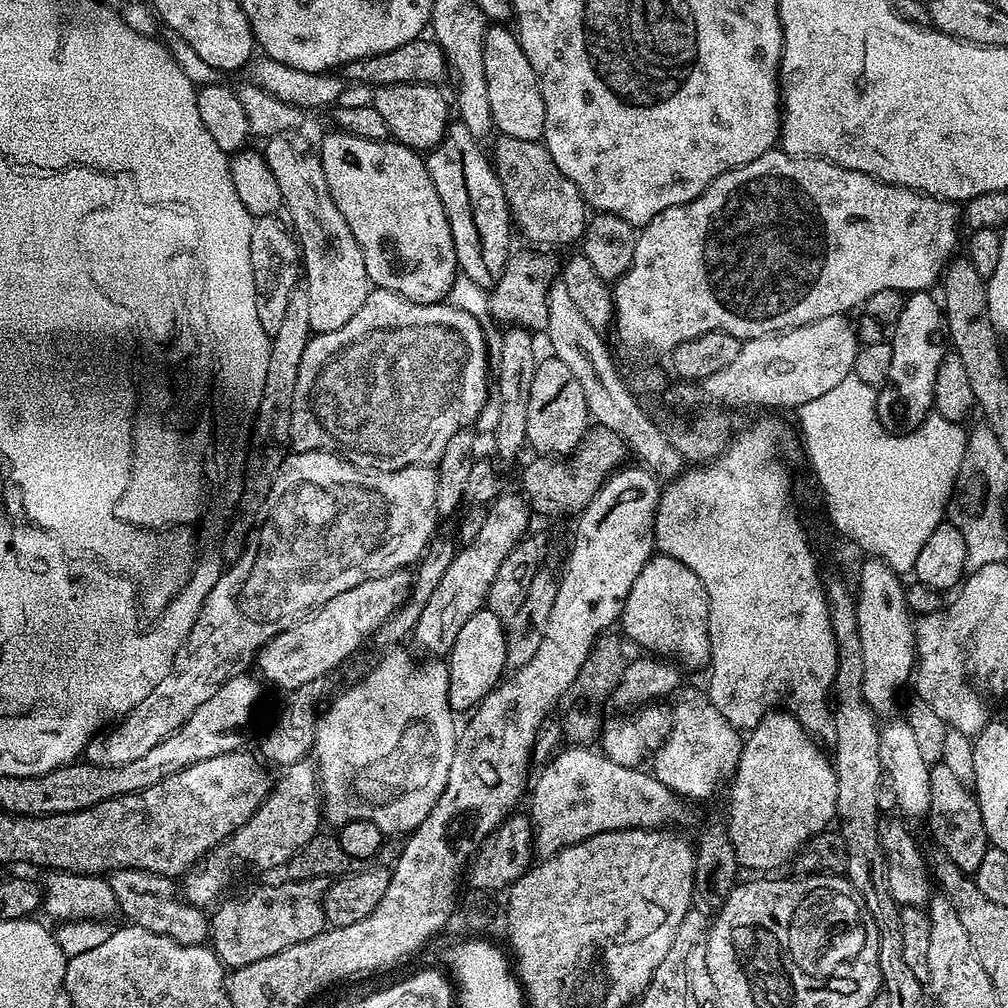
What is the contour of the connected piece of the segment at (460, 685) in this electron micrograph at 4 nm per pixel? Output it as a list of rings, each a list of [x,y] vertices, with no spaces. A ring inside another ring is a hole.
[[[486,606],[479,608],[474,614],[470,614],[470,619],[463,624],[462,630],[458,630],[458,638],[454,638],[454,646],[448,652],[446,663],[448,665],[448,701],[452,711],[456,714],[471,713],[477,704],[484,701],[486,694],[490,694],[496,689],[508,668],[505,621],[500,620],[498,614],[494,614]]]

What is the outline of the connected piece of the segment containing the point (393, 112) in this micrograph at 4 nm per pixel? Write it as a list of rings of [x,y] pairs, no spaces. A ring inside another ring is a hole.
[[[435,83],[382,85],[373,91],[371,105],[385,119],[391,139],[424,154],[437,148],[448,134],[450,100],[449,97],[447,100],[438,89],[440,88]]]

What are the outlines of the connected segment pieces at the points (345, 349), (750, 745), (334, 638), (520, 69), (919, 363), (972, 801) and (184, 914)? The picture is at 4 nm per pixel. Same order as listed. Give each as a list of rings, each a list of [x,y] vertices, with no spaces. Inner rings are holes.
[[[373,287],[346,326],[330,333],[317,332],[309,339],[306,354],[302,354],[302,366],[298,366],[298,386],[294,386],[294,406],[290,418],[291,451],[334,452],[351,464],[357,464],[359,468],[371,468],[374,472],[397,472],[410,464],[435,465],[446,450],[450,438],[475,425],[480,411],[490,397],[488,344],[484,341],[484,328],[480,324],[483,323],[477,317],[466,314],[466,310],[458,310],[447,302],[419,304],[385,288]]]
[[[773,710],[767,712],[758,722],[758,726],[751,729],[743,737],[740,745],[740,757],[738,758],[738,766],[736,772],[730,778],[732,784],[732,793],[728,796],[728,820],[726,819],[726,827],[728,829],[728,837],[734,846],[734,854],[736,860],[740,863],[741,869],[753,868],[753,873],[768,874],[771,868],[780,868],[784,863],[791,861],[803,849],[804,845],[812,839],[813,836],[825,831],[829,827],[828,823],[836,820],[836,770],[831,759],[824,757],[824,752],[815,744],[813,737],[804,731],[804,727],[797,722],[795,716],[787,710]]]
[[[392,576],[367,580],[346,594],[338,594],[338,598],[326,602],[314,614],[305,616],[299,624],[278,634],[258,653],[259,675],[265,681],[276,680],[277,686],[283,690],[306,686],[308,680],[324,680],[324,672],[332,672],[339,664],[346,663],[348,655],[355,648],[362,647],[364,640],[371,641],[380,625],[408,599],[408,588],[392,588],[392,582]]]
[[[496,22],[484,33],[484,62],[487,85],[487,97],[490,98],[490,114],[495,124],[495,131],[500,136],[522,138],[523,140],[544,139],[546,126],[546,106],[542,102],[542,90],[522,50],[520,38],[511,27]]]
[[[931,291],[911,293],[905,299],[902,314],[898,314],[890,332],[890,374],[886,383],[881,384],[877,391],[876,413],[886,431],[897,434],[913,432],[934,408],[934,378],[938,378],[938,366],[942,366],[942,358],[946,355],[946,329],[942,306],[934,302]]]
[[[942,762],[931,765],[930,806],[926,815],[926,823],[936,839],[935,847],[958,866],[966,874],[974,874],[978,866],[982,866],[982,858],[986,858],[986,850],[990,847],[986,826],[982,822],[982,810],[978,806],[973,789],[969,785],[958,782],[958,778]]]
[[[122,868],[116,869],[108,879],[117,909],[120,912],[122,910],[127,921],[154,934],[169,936],[180,944],[204,944],[209,939],[209,917],[203,909],[184,900],[177,883],[171,877],[155,875],[137,868]]]

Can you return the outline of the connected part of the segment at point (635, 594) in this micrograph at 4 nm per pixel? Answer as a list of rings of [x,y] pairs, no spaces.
[[[656,554],[646,562],[646,566],[642,566],[642,574],[634,578],[634,586],[630,586],[630,594],[626,594],[618,624],[619,627],[624,627],[623,635],[628,635],[645,653],[660,658],[675,658],[685,669],[707,669],[712,663],[708,633],[708,595],[702,586],[702,578],[698,578],[690,566],[682,566],[682,562],[674,558]]]

